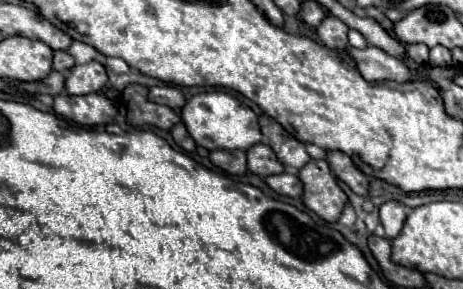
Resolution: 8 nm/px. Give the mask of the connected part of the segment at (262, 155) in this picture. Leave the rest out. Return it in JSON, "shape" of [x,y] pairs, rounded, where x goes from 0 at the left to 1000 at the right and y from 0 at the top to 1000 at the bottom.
{"shape":[[[553,498],[536,519],[536,588],[553,609],[583,609],[583,602],[613,595],[613,574],[600,561],[583,505]]]}

